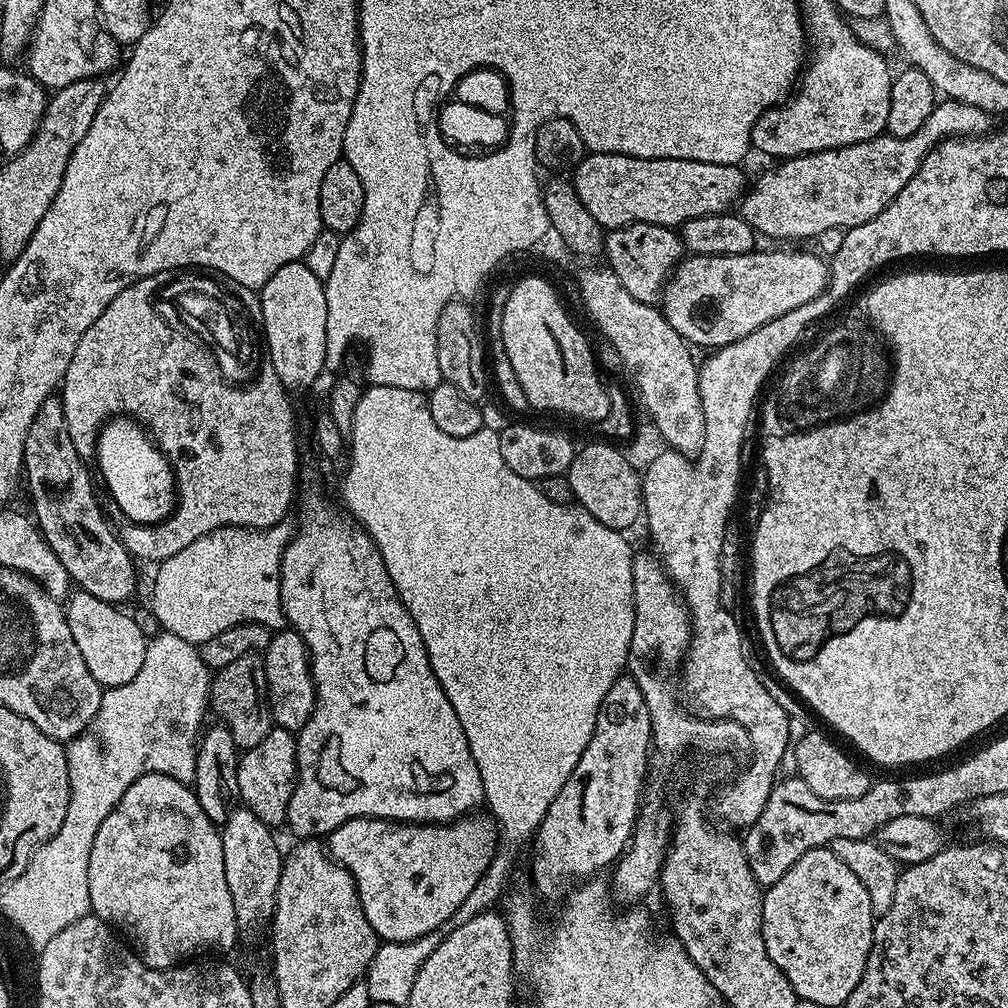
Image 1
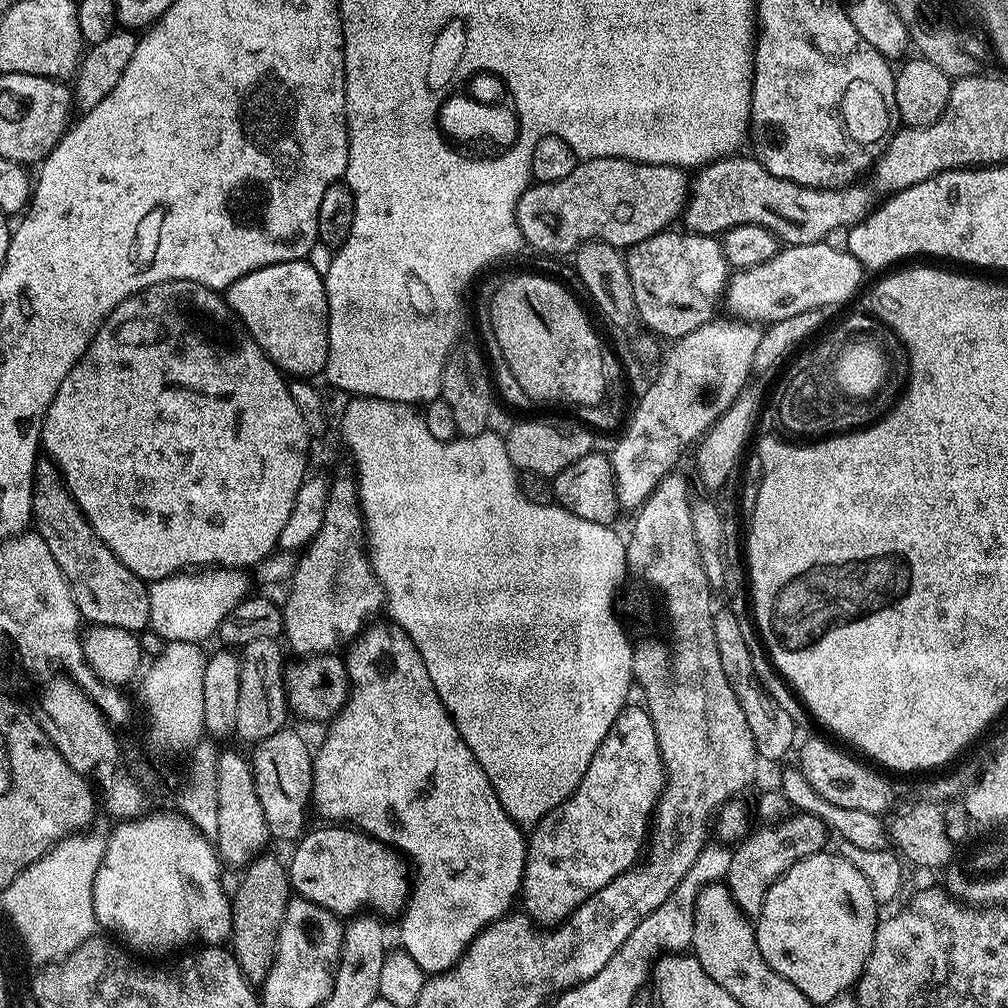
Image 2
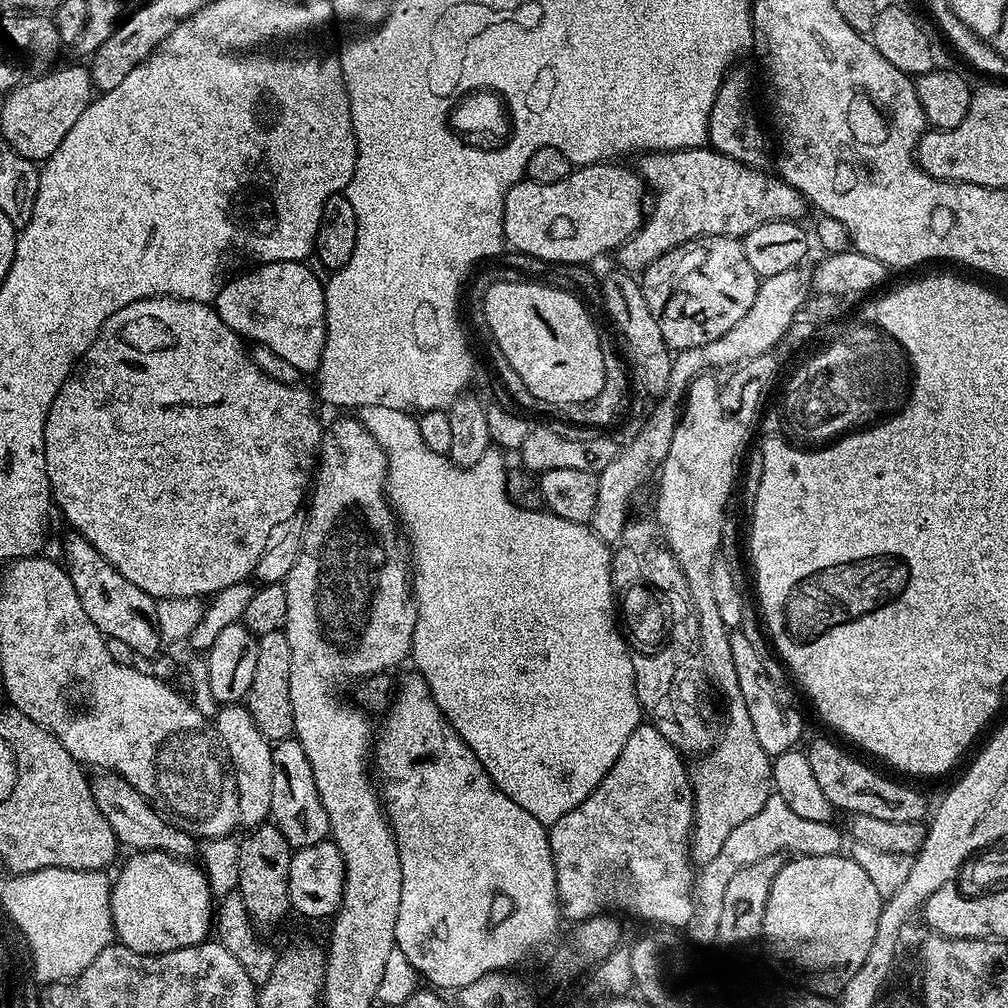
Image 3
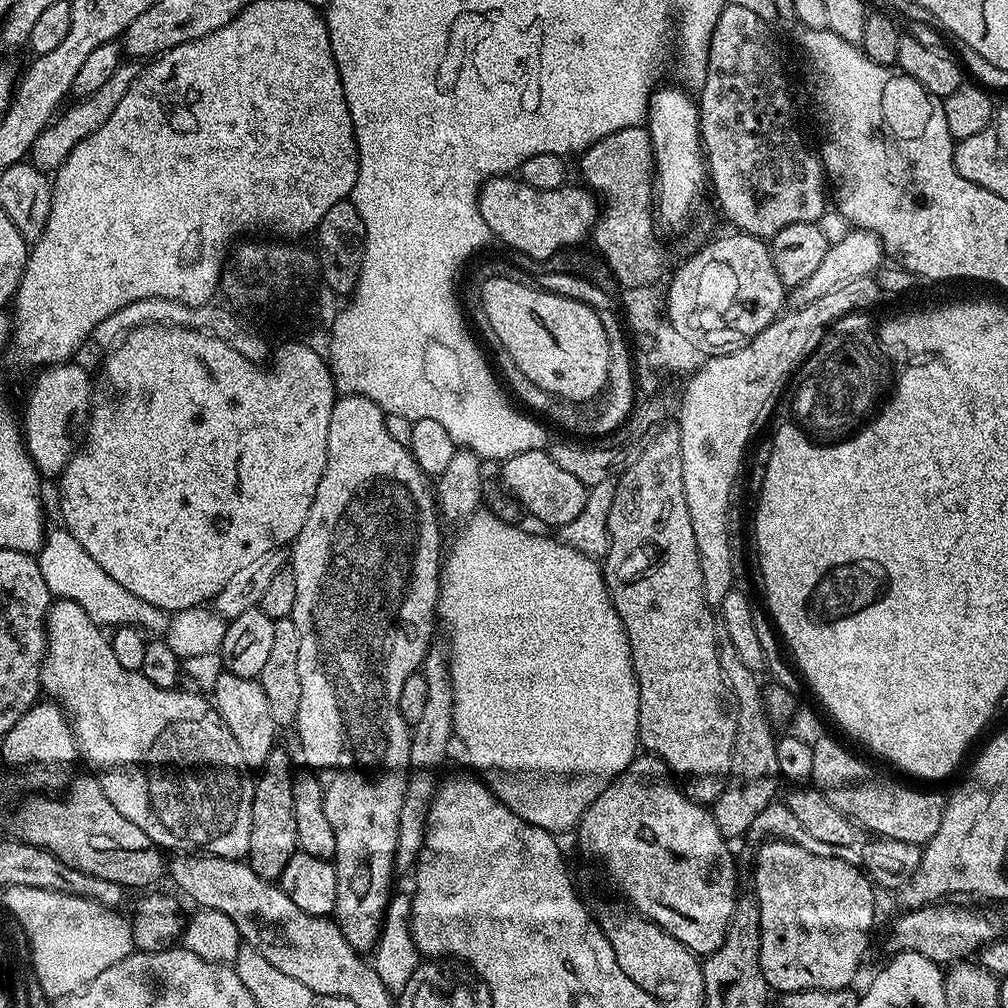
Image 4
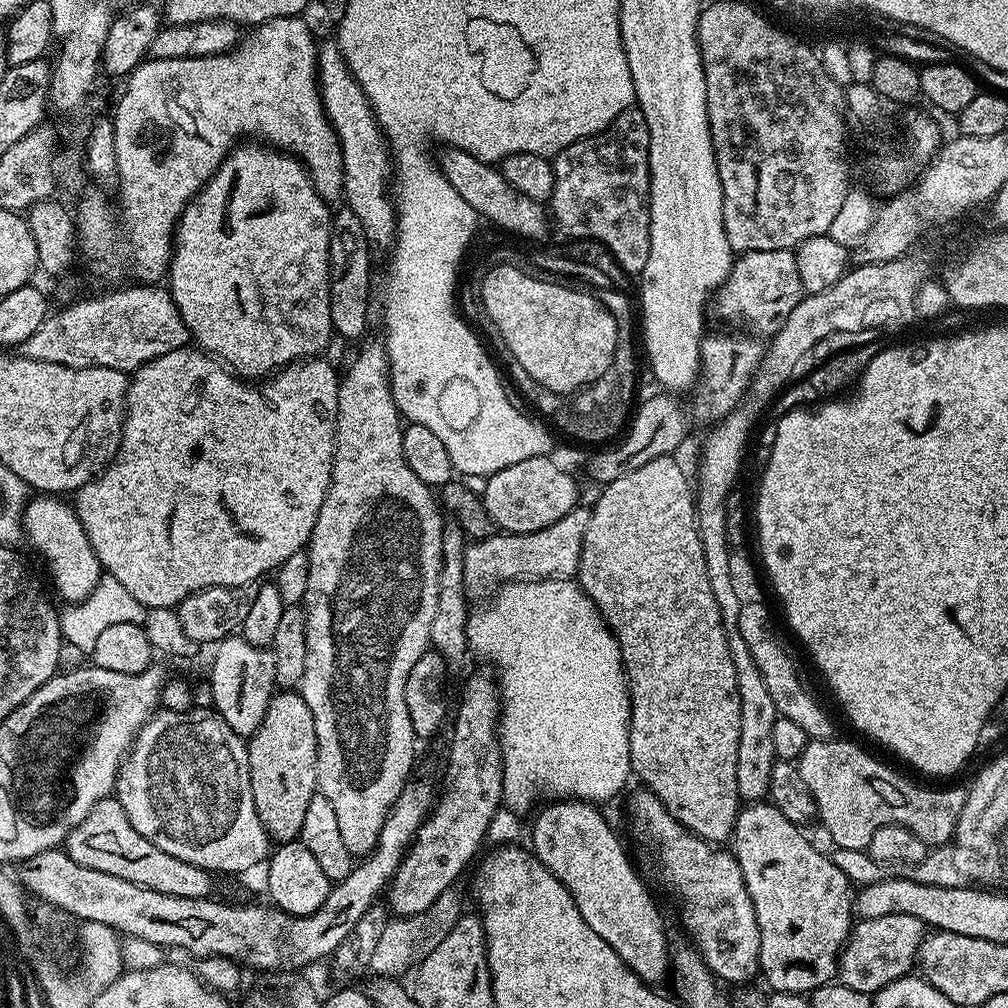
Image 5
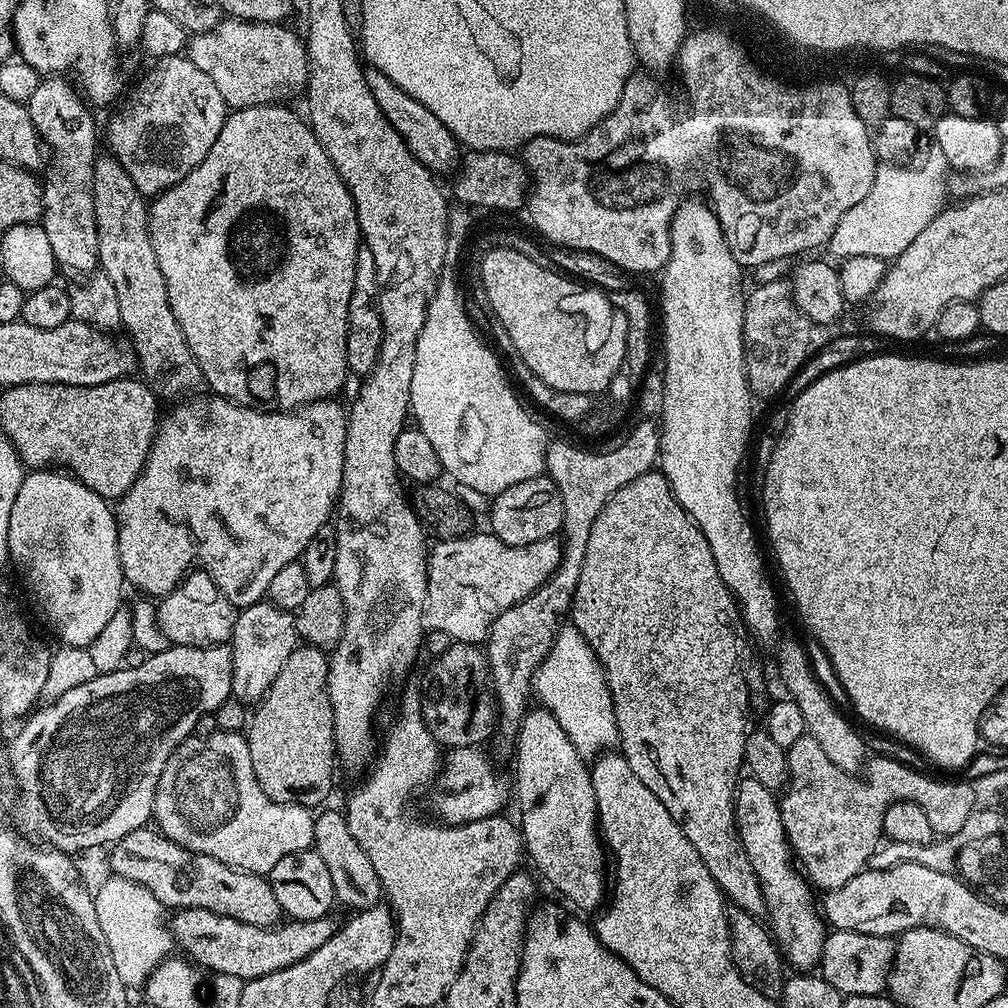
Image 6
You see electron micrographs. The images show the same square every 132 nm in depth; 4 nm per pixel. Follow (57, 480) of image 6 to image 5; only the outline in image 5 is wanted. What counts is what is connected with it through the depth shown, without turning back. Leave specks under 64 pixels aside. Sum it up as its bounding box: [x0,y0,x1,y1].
[23,494,102,602]

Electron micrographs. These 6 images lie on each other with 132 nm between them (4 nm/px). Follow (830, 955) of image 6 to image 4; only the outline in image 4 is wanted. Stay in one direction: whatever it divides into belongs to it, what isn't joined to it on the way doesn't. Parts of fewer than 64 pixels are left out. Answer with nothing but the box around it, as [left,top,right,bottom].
[888,902,997,966]

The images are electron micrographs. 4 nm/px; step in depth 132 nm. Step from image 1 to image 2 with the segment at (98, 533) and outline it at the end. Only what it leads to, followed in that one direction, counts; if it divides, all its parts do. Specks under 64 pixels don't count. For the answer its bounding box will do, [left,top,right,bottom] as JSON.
[32,458,149,634]

